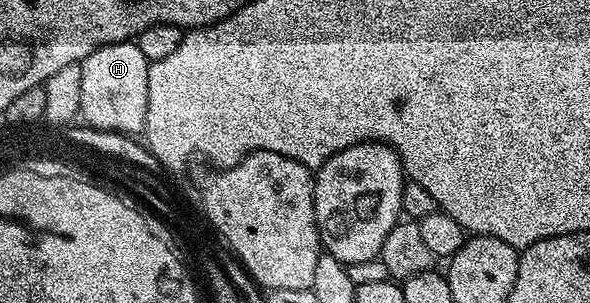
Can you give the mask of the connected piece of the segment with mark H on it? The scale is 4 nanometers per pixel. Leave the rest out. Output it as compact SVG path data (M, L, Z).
M135 41L106 44L90 52L79 65L82 68L80 118L94 131L113 130L129 136L139 135L146 124L150 64Z

